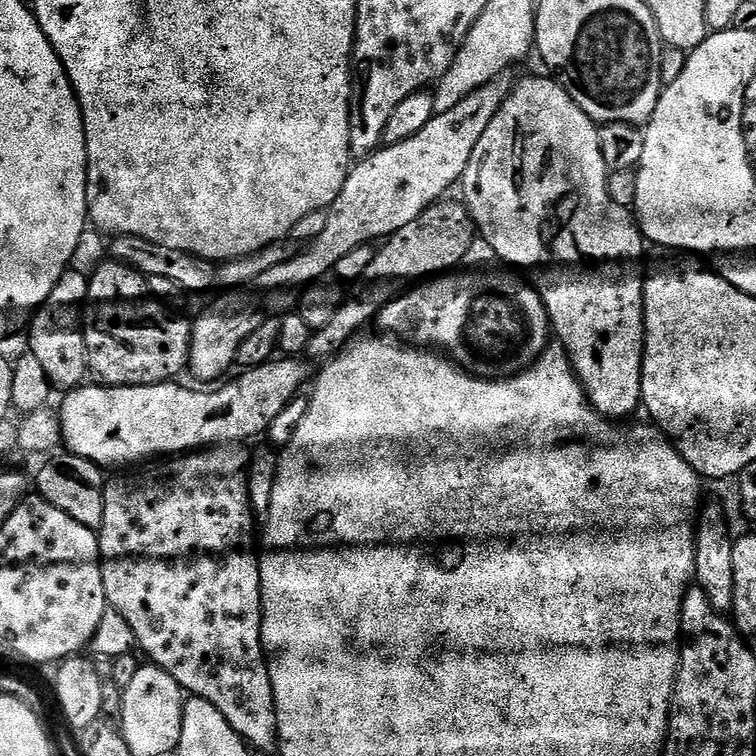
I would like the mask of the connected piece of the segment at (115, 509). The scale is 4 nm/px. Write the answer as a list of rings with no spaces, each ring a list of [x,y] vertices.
[[[243,443],[209,446],[187,454],[177,455],[167,462],[148,466],[145,472],[132,470],[127,474],[112,474],[104,482],[104,509],[98,529],[100,538],[100,569],[106,590],[108,607],[122,614],[130,622],[130,630],[136,635],[138,648],[148,655],[147,659],[156,667],[166,670],[174,682],[178,682],[185,693],[201,696],[210,702],[234,726],[249,749],[275,753],[278,748],[276,738],[276,707],[270,686],[268,662],[264,654],[264,644],[260,641],[260,565],[257,549],[252,549],[252,515],[254,509],[248,499],[248,462],[250,452]]]

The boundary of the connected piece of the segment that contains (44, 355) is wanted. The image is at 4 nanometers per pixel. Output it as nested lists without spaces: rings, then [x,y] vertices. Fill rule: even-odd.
[[[71,270],[58,278],[58,286],[50,290],[50,298],[42,307],[36,309],[28,328],[27,351],[38,358],[39,365],[48,375],[53,389],[71,390],[85,383],[84,376],[89,375],[88,351],[84,345],[82,331],[82,305],[88,298],[88,277]]]

